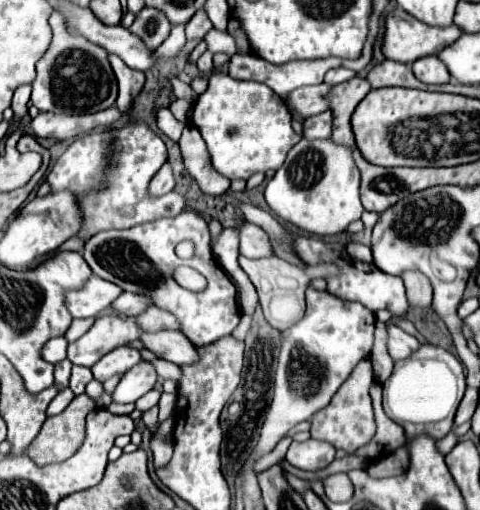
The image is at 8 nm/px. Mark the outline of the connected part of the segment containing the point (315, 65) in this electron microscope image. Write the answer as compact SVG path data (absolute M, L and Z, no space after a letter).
M367 37L367 43L363 47L363 55L361 59L357 61L349 61L349 59L337 59L337 57L327 57L327 59L313 59L313 61L293 61L293 63L283 63L283 65L273 65L273 63L265 63L263 59L259 59L254 54L237 54L230 59L229 62L229 75L233 79L239 79L239 81L257 81L257 83L265 83L269 85L283 101L289 101L289 95L291 91L295 91L297 87L303 87L303 85L319 85L323 83L323 77L329 69L333 67L347 67L347 69L353 69L353 71L361 71L369 65L371 57L373 57L373 43L369 37Z

